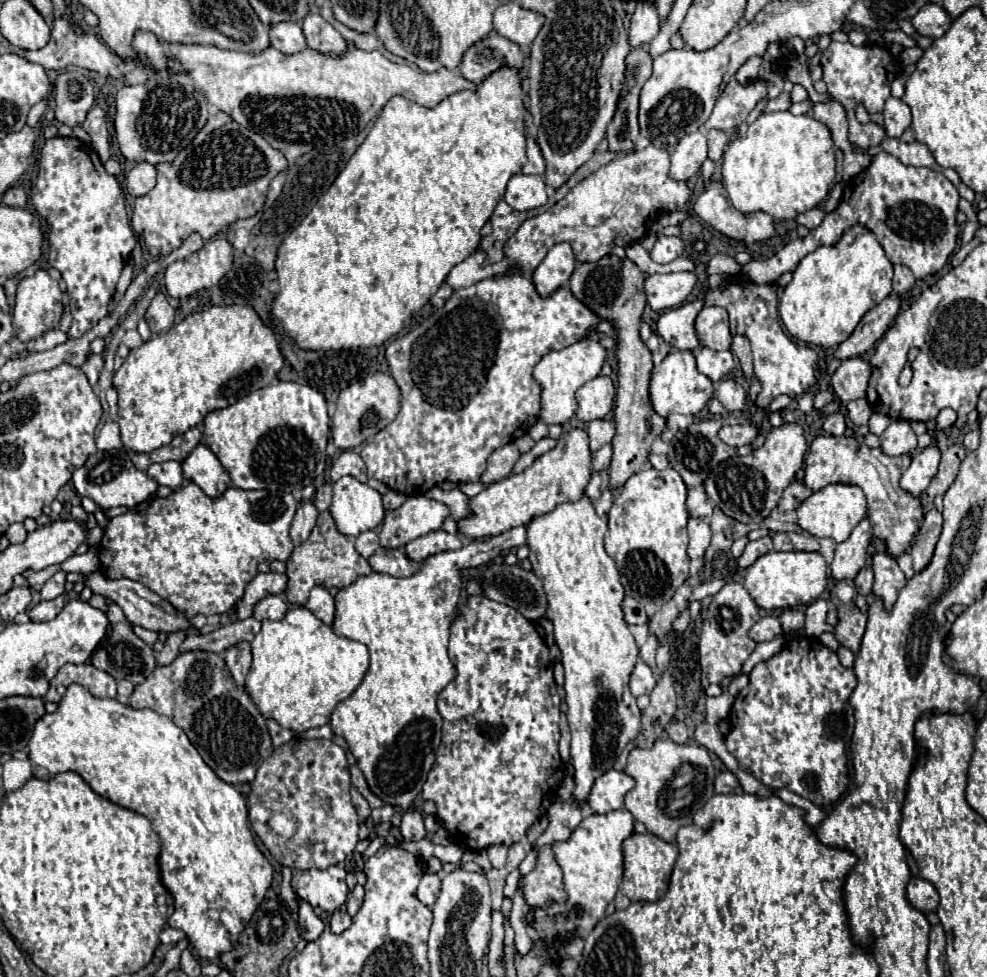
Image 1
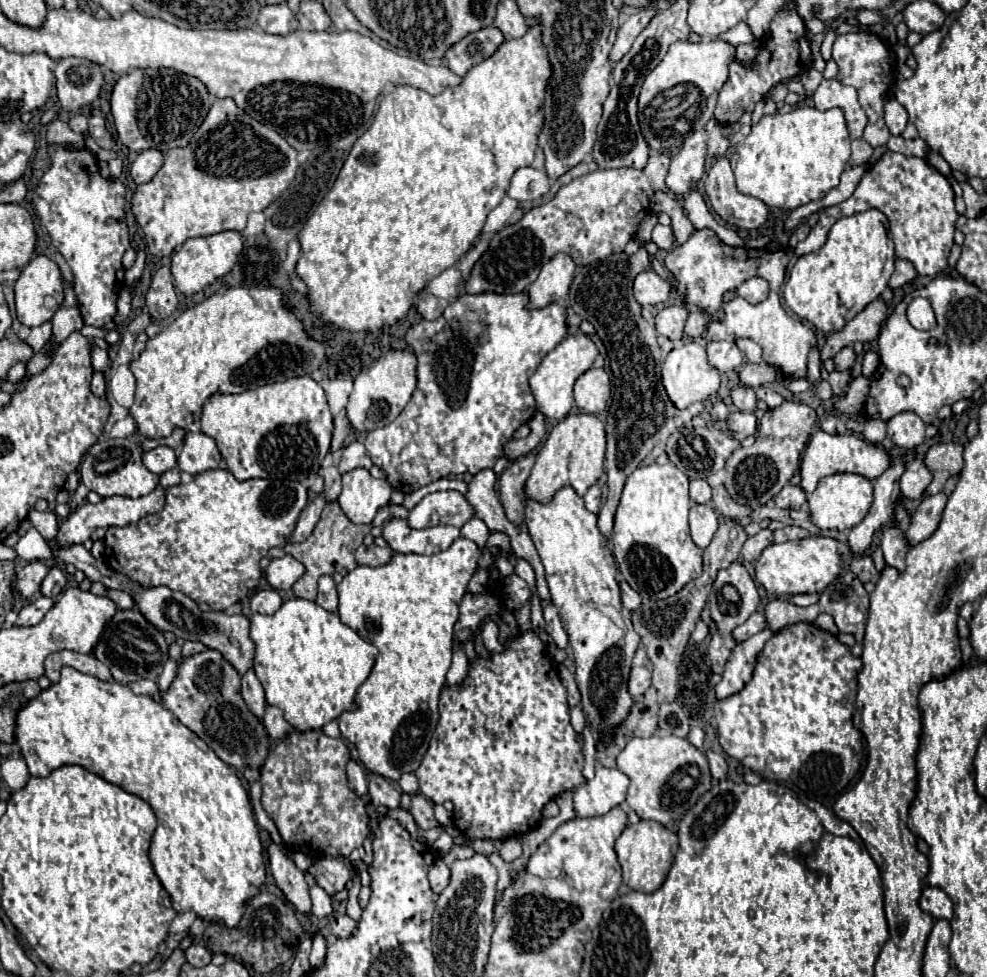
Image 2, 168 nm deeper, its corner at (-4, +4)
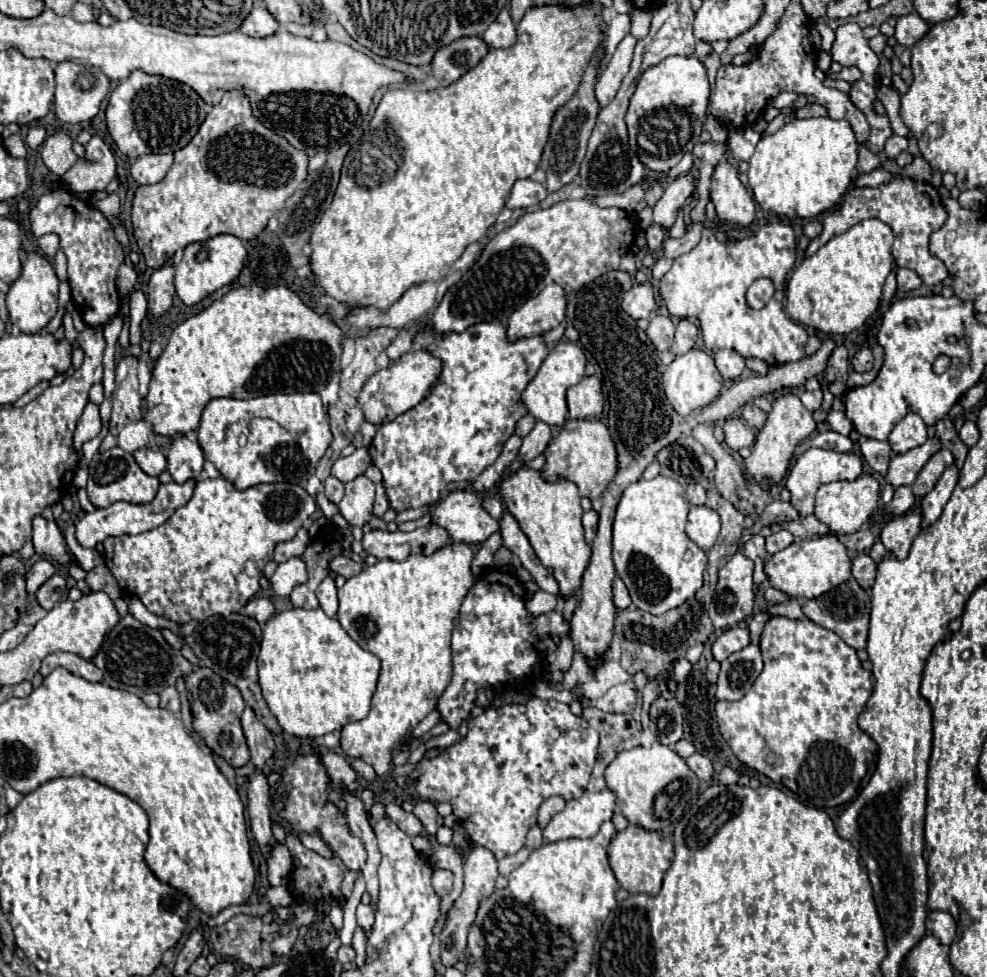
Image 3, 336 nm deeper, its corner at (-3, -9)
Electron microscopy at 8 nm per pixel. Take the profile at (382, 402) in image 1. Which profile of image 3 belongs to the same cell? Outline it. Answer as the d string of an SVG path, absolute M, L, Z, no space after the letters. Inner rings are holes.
M426 350L408 352L408 354L400 356L398 360L392 360L388 368L378 370L374 376L370 376L366 380L362 394L358 396L364 420L378 426L378 424L392 422L394 418L398 418L406 410L414 408L418 402L422 402L428 396L430 388L436 384L436 378L440 374L440 366L442 366L440 360L430 356L430 352L426 352Z

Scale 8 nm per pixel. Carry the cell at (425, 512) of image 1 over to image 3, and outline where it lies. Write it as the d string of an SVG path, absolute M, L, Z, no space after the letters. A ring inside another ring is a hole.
M454 490L438 502L432 524L442 526L454 542L466 544L482 544L500 528L498 520L480 506L480 496L466 490Z

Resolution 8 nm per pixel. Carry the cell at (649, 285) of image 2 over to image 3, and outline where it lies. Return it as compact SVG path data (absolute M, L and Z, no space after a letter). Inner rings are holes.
M648 282L646 284L634 284L632 290L626 292L626 296L622 300L622 308L634 320L648 318L654 312L654 308L656 308L652 286Z

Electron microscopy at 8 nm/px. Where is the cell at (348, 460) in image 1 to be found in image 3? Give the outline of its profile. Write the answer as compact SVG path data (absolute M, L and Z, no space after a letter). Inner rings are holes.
M356 448L350 456L346 458L338 458L332 466L332 474L340 480L340 482L350 482L358 476L362 476L366 472L366 468L370 466L370 454L368 448Z

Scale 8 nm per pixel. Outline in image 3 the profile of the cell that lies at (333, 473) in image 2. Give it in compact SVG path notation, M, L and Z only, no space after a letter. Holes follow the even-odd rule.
M330 476L330 478L326 478L324 486L326 486L326 498L334 504L340 504L340 500L344 496L344 484L338 478Z

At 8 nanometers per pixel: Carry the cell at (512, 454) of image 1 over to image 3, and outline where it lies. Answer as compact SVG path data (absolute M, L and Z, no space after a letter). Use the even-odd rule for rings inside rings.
M536 422L536 426L532 428L532 432L524 438L524 442L522 442L522 446L520 446L518 460L530 462L530 460L534 460L536 456L540 456L540 454L546 450L550 438L552 438L550 426L544 424L544 422Z

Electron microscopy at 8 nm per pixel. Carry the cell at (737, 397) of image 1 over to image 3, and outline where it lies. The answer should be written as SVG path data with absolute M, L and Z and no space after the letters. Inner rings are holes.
M748 402L748 404L742 408L742 418L744 418L744 422L746 422L748 426L752 426L752 428L762 428L764 422L766 422L766 414L764 414L758 406L754 406L752 402Z

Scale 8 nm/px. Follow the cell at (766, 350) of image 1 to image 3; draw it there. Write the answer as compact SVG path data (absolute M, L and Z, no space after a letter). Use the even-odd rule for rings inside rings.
M766 224L760 226L758 232L750 238L744 238L740 242L732 242L730 246L722 244L716 240L716 236L712 234L710 228L704 228L702 232L702 240L698 242L698 246L694 250L690 250L688 254L682 254L674 260L672 268L662 276L660 280L660 296L666 302L666 308L672 316L676 318L698 318L702 334L704 334L704 344L708 346L710 352L718 352L722 348L732 348L736 350L740 356L748 358L760 358L770 366L778 366L778 364L786 364L786 362L798 362L802 358L806 358L806 342L808 342L808 334L802 326L798 326L796 322L792 322L786 312L782 310L782 298L784 298L784 280L790 272L790 268L794 266L796 260L796 238L794 238L794 230L788 224ZM758 278L770 278L774 282L774 298L770 304L766 304L762 310L752 310L746 306L746 290L748 284L752 284Z

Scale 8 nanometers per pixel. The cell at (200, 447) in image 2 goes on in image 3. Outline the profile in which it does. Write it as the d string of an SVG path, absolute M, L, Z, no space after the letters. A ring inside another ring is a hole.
M178 436L172 440L166 458L168 472L172 474L176 484L184 484L186 480L200 480L206 460L198 442L188 440L186 436Z

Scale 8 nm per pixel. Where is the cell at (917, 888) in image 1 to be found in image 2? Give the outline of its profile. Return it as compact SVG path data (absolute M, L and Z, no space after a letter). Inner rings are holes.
M925 887L919 905L933 919L951 919L953 917L953 901L941 889Z

